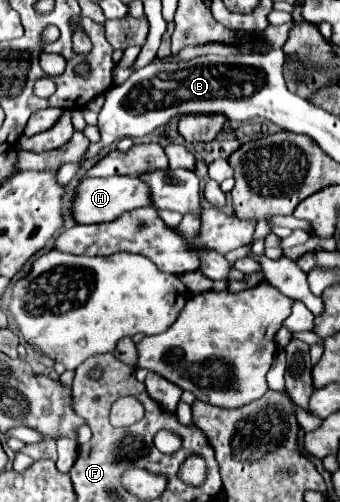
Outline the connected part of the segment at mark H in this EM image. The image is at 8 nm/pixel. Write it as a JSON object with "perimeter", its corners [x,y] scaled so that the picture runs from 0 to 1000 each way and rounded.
{"perimeter":[[[324,351],[324,355],[253,355],[229,378],[212,406],[212,422],[229,446],[294,446],[341,438],[376,418],[424,414],[447,406],[447,390],[435,371],[412,355],[371,355],[371,351]]]}

